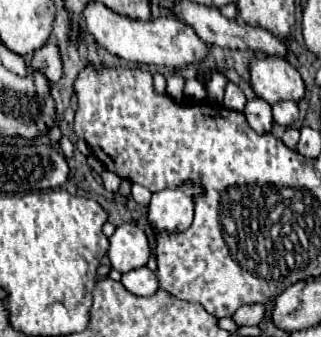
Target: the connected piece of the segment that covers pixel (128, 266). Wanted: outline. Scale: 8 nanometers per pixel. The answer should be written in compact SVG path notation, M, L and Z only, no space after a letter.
M134 223L120 225L110 237L108 257L112 267L120 273L144 267L150 259L150 243L146 233L138 229Z

